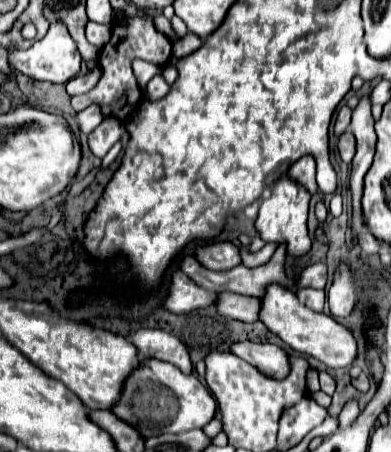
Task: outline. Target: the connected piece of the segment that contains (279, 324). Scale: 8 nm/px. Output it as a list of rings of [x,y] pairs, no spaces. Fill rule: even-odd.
[[[270,286],[266,296],[262,298],[262,314],[260,320],[274,332],[278,334],[292,350],[300,354],[314,356],[316,360],[324,362],[328,368],[346,368],[352,366],[352,362],[358,356],[358,342],[352,336],[352,332],[336,322],[332,316],[324,312],[312,312],[310,308],[302,306],[296,298],[294,292],[290,292],[284,286]]]

